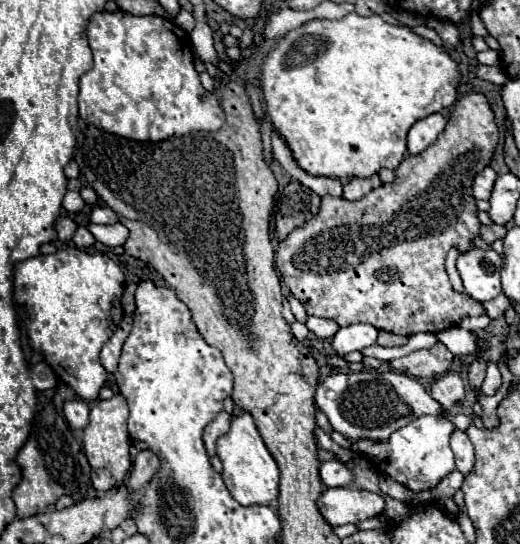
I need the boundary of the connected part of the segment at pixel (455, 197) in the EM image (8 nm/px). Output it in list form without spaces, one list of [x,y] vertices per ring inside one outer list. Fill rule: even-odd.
[[[474,92],[472,94],[464,94],[454,104],[452,114],[448,118],[448,126],[438,136],[438,140],[428,150],[424,150],[418,156],[410,156],[408,154],[404,158],[404,162],[396,168],[396,180],[392,184],[382,184],[380,188],[372,190],[368,196],[364,196],[358,202],[348,202],[344,198],[324,196],[320,212],[312,220],[308,220],[304,226],[292,230],[288,234],[288,238],[280,242],[278,252],[276,252],[276,270],[280,272],[284,286],[304,304],[304,308],[306,308],[306,312],[310,316],[330,318],[330,320],[334,320],[340,326],[348,326],[348,324],[354,324],[354,322],[366,322],[366,324],[372,324],[378,330],[394,332],[394,334],[400,334],[400,336],[410,336],[410,334],[416,334],[416,332],[440,332],[440,330],[446,330],[446,328],[454,326],[464,316],[480,316],[480,314],[484,314],[484,308],[480,306],[480,302],[472,300],[468,294],[458,294],[452,288],[452,284],[448,280],[448,274],[446,274],[446,268],[444,268],[444,260],[446,260],[446,254],[448,254],[448,250],[452,246],[458,246],[460,250],[468,250],[472,246],[472,238],[478,236],[480,222],[476,218],[476,200],[472,198],[472,178],[484,166],[488,166],[488,160],[492,158],[492,152],[494,152],[496,144],[498,144],[498,126],[494,124],[494,112],[492,112],[488,100],[482,94],[474,94]]]

